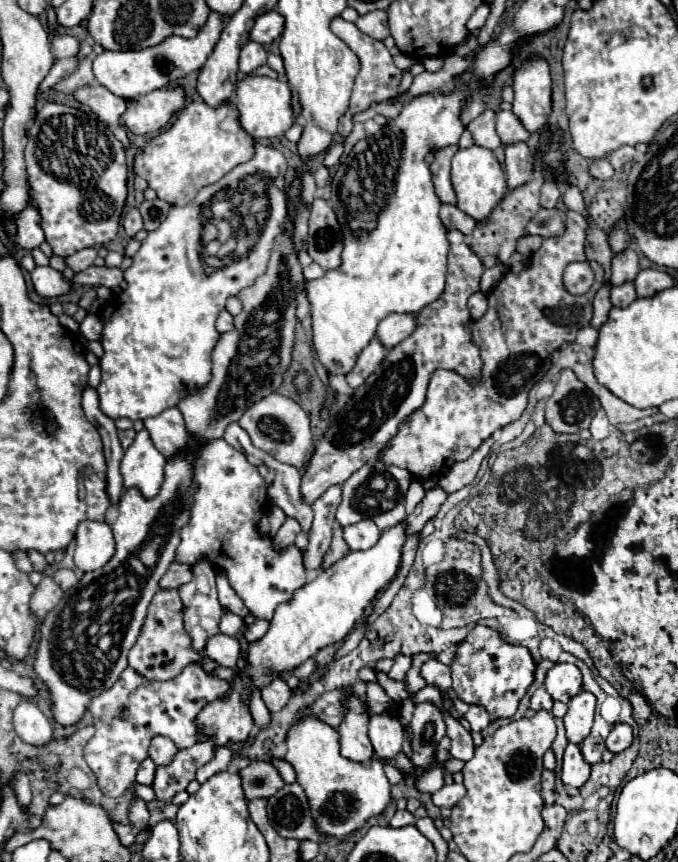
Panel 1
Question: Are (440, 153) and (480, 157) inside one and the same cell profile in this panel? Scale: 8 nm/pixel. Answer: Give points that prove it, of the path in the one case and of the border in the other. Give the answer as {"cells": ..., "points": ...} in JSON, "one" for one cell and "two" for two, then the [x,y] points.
{"cells":"two","points":[[456,205],[457,197],[451,182],[451,168],[453,156],[457,153],[457,150],[460,150]]}

